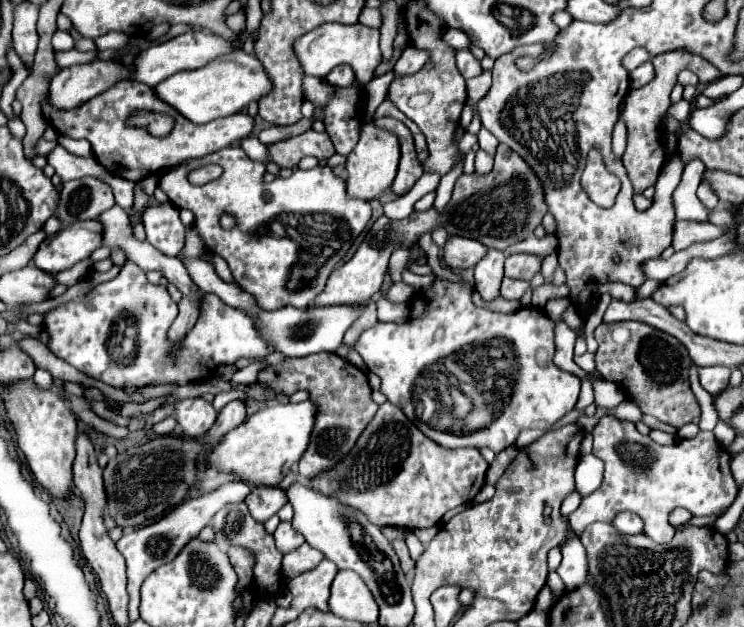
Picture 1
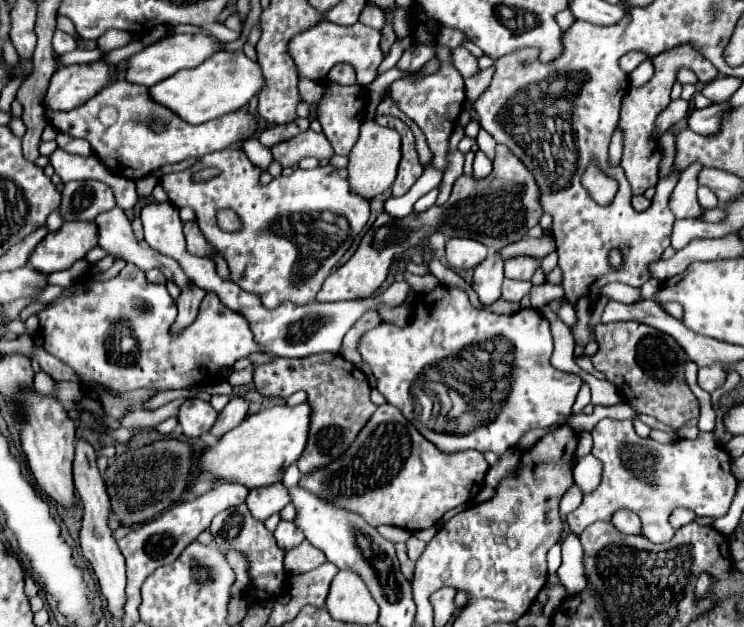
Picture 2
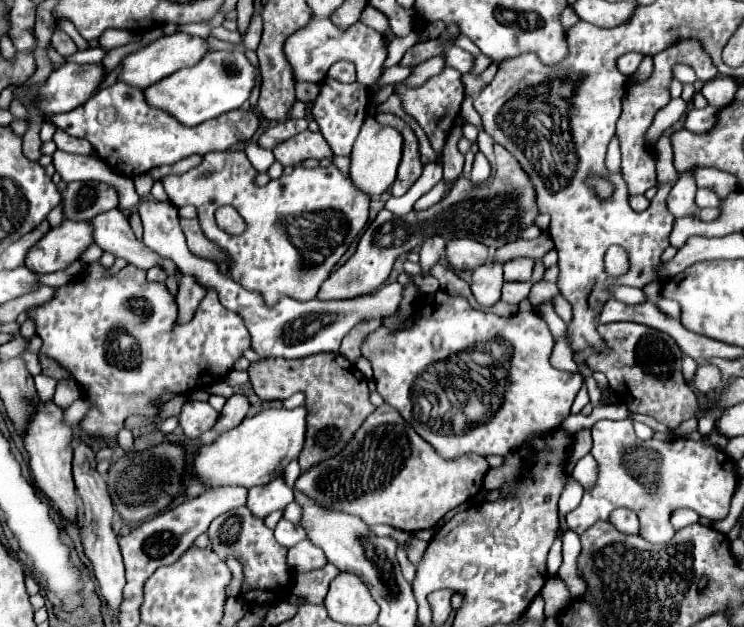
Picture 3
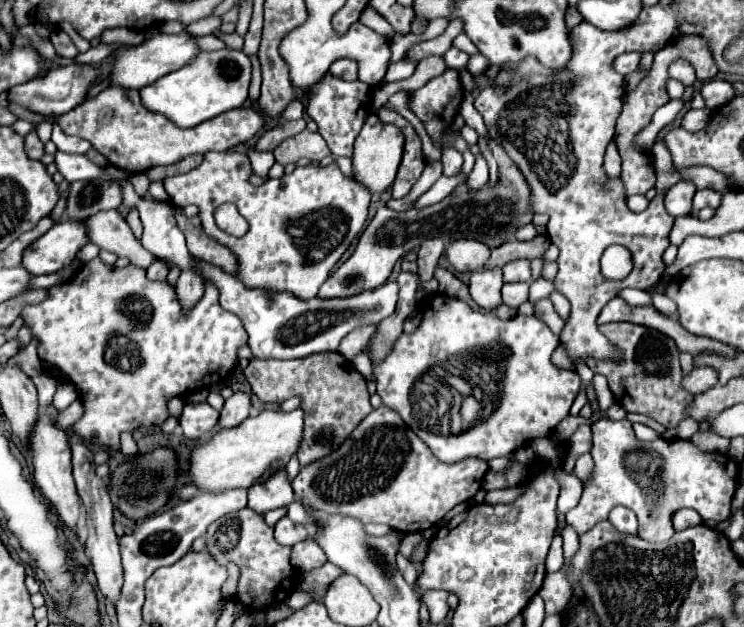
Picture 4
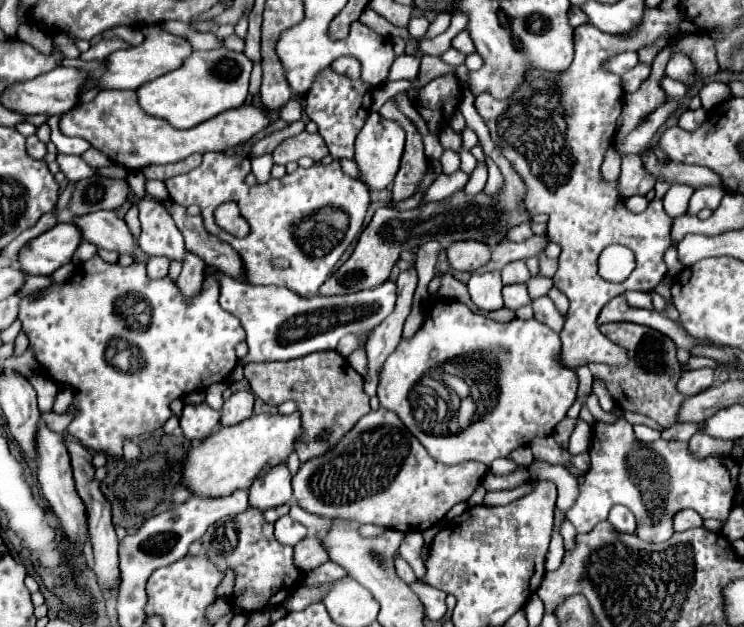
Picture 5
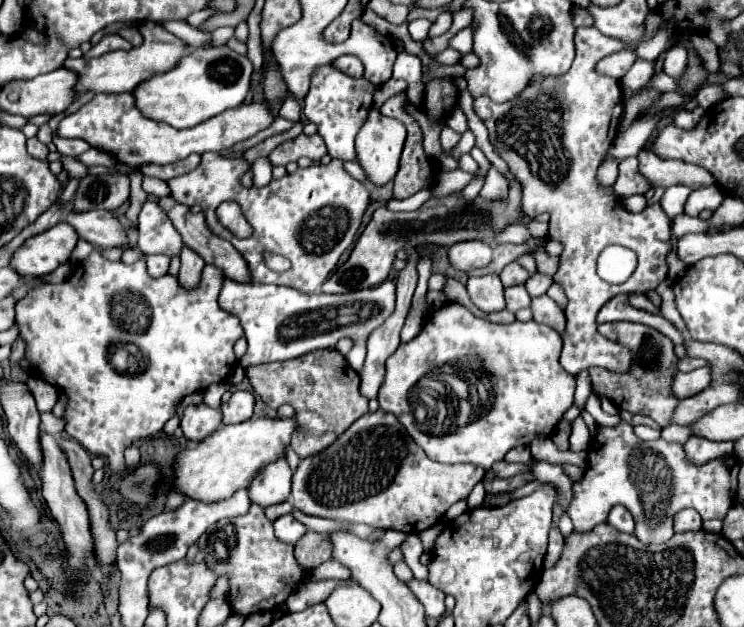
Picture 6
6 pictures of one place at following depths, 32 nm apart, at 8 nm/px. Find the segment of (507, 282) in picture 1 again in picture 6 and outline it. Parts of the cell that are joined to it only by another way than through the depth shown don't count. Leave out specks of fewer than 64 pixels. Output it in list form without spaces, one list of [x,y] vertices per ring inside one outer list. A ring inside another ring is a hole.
[[[524,286],[506,288],[504,294],[506,294],[506,310],[510,310],[510,312],[518,312],[518,310],[530,306],[530,296]]]

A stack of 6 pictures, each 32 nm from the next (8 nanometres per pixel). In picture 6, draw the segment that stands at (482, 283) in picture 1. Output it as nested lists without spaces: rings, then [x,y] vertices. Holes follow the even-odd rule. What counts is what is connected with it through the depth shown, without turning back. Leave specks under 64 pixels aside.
[[[486,274],[480,278],[468,280],[468,294],[470,300],[482,310],[482,312],[500,312],[506,308],[504,302],[504,286],[496,274]]]

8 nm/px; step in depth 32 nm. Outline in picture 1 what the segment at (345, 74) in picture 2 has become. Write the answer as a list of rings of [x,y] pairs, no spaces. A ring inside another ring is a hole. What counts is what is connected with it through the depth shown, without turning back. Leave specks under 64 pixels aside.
[[[342,64],[342,66],[336,66],[336,68],[326,76],[326,80],[328,80],[330,84],[334,84],[334,86],[346,88],[346,86],[352,86],[356,78],[354,78],[352,68],[346,66],[346,64]]]

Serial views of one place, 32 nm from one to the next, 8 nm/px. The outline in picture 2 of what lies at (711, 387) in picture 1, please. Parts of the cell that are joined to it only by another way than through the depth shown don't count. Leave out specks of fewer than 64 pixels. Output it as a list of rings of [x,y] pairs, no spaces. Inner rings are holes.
[[[718,364],[702,366],[698,370],[698,386],[706,392],[714,392],[718,386],[724,384],[724,380],[726,380],[726,372]]]

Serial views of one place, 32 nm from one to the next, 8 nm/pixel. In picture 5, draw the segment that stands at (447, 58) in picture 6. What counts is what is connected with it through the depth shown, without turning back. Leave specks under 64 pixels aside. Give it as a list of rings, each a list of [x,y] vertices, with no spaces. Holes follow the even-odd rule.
[[[448,48],[440,58],[442,58],[442,62],[446,62],[446,64],[450,64],[450,66],[458,66],[458,64],[464,62],[466,54],[462,54],[462,52],[454,50],[454,48]]]

